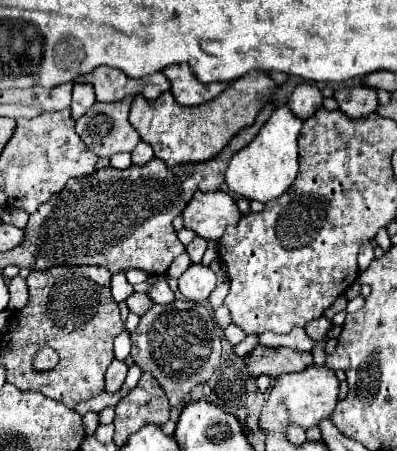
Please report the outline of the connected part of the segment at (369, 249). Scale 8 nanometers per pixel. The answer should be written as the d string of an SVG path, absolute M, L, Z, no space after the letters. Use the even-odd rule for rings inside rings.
M367 242L361 246L361 252L359 252L359 270L365 270L371 262L373 262L373 246L371 242Z

